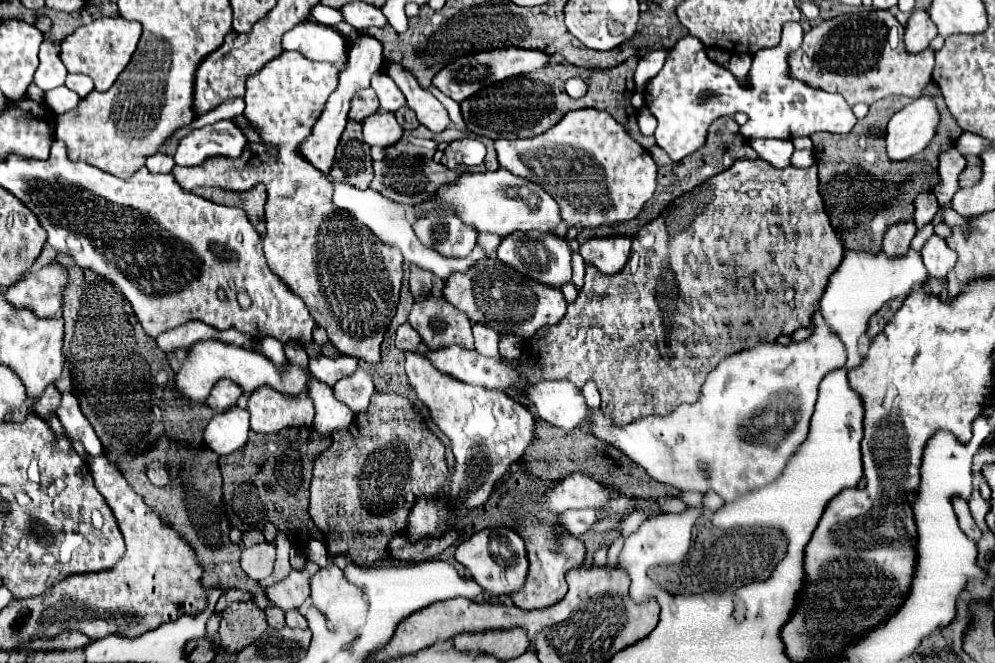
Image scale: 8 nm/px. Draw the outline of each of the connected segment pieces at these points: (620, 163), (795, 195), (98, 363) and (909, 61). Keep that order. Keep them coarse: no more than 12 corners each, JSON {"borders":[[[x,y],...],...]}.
{"borders":[[[579,109],[499,165],[569,227],[635,219],[657,165],[609,113]],[[737,159],[513,361],[627,425],[811,325],[817,165]],[[69,274],[63,354],[107,459],[195,447],[167,355],[111,281]],[[889,11],[815,23],[789,75],[849,105],[919,97],[933,49]]]}

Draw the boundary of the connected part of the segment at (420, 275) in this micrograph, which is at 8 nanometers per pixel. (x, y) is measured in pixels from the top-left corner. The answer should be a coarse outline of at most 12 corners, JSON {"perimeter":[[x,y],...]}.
{"perimeter":[[411,267],[411,293],[423,297],[431,291],[433,275]]}

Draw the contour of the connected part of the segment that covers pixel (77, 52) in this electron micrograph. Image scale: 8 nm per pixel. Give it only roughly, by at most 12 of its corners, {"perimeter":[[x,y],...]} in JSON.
{"perimeter":[[99,17],[59,45],[69,73],[107,91],[127,67],[141,23]]}

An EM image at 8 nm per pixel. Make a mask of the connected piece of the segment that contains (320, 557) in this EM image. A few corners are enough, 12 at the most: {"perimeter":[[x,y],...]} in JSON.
{"perimeter":[[321,541],[307,543],[307,555],[317,565],[329,563],[327,547]]}

